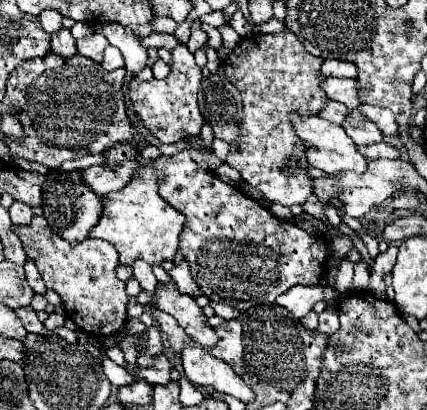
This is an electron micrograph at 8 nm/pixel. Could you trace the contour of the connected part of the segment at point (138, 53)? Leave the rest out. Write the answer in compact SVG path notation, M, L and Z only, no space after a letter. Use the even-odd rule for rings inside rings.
M97 25L101 35L107 37L109 45L117 47L125 59L125 69L137 77L137 73L147 65L147 51L141 47L139 39L133 35L129 27L123 25Z

